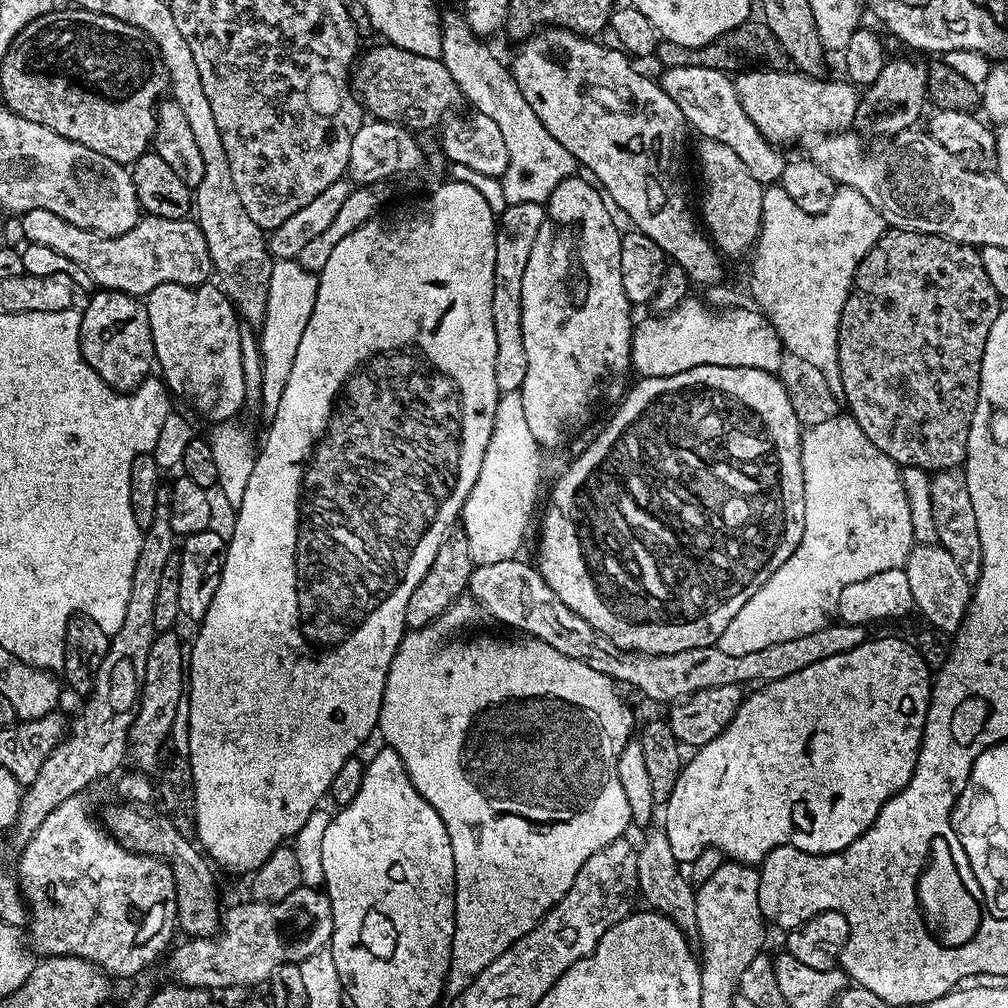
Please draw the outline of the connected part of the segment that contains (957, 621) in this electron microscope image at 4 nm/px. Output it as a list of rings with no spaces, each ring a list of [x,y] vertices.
[[[920,542],[913,547],[903,569],[910,582],[915,611],[920,611],[931,627],[955,634],[964,623],[968,604],[972,601],[973,585],[962,575],[962,570],[958,570],[954,558],[950,558],[950,554],[946,554],[946,550],[935,542]]]

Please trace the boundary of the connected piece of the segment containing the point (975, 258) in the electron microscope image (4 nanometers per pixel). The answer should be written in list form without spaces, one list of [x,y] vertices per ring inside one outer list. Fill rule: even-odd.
[[[895,230],[885,231],[872,249],[866,254],[866,258],[862,258],[862,262],[858,266],[858,270],[852,279],[852,289],[846,298],[846,306],[842,306],[842,318],[838,326],[838,370],[842,378],[842,390],[844,391],[843,403],[848,404],[847,411],[856,419],[858,426],[862,426],[862,434],[866,434],[866,438],[870,438],[870,442],[874,442],[874,446],[878,446],[878,450],[882,450],[882,454],[889,456],[895,464],[900,465],[901,469],[905,468],[922,468],[929,474],[937,472],[945,472],[948,468],[960,468],[966,458],[966,446],[970,438],[970,426],[974,422],[974,410],[978,406],[978,394],[980,393],[980,375],[982,374],[982,354],[986,350],[986,337],[990,334],[990,326],[994,326],[994,318],[998,318],[1002,301],[998,290],[994,290],[990,277],[986,274],[986,266],[982,266],[982,258],[979,251],[971,244],[959,244],[953,240],[947,240],[941,236],[934,234],[922,234],[921,232],[898,232]]]

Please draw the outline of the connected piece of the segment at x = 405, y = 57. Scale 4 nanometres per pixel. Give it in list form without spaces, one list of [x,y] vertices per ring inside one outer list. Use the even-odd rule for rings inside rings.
[[[380,42],[377,48],[372,48],[365,56],[363,53],[359,57],[354,68],[354,91],[356,99],[369,117],[391,124],[401,124],[409,130],[432,127],[435,129],[449,113],[459,109],[456,107],[462,104],[458,86],[454,78],[450,78],[450,70],[446,70],[446,66],[439,59],[422,58],[422,54],[410,54],[410,50],[402,50],[387,42]]]

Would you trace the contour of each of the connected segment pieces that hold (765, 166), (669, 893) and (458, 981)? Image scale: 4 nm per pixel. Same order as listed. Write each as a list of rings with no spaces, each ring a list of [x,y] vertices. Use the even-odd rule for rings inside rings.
[[[678,66],[664,68],[658,76],[658,83],[666,94],[674,101],[674,106],[682,110],[685,125],[692,128],[705,140],[725,143],[741,158],[746,170],[763,186],[772,186],[777,183],[786,163],[781,149],[772,144],[746,118],[746,110],[742,110],[742,102],[738,102],[736,85],[733,77],[727,72],[706,70],[702,66]]]
[[[648,826],[643,829],[644,841],[639,841],[636,849],[638,858],[639,895],[651,911],[670,918],[680,927],[681,932],[692,934],[696,931],[696,888],[689,877],[682,871],[681,865],[674,858],[674,850],[670,850],[670,838],[666,838],[663,827]]]
[[[461,598],[433,624],[405,631],[390,662],[378,725],[379,735],[384,735],[383,743],[393,748],[398,758],[402,758],[406,774],[410,774],[410,782],[414,782],[414,790],[418,790],[418,794],[422,794],[422,798],[426,798],[426,802],[438,810],[438,818],[446,822],[446,834],[450,834],[450,846],[454,846],[456,925],[452,939],[452,961],[446,981],[447,995],[452,998],[464,993],[472,979],[482,974],[482,970],[486,970],[486,966],[490,966],[498,954],[502,954],[518,938],[530,934],[530,930],[540,924],[541,918],[564,897],[566,890],[574,886],[574,878],[578,878],[578,870],[582,870],[586,858],[590,858],[590,854],[598,854],[598,850],[610,846],[610,842],[621,839],[632,824],[630,802],[626,802],[626,794],[618,778],[618,758],[628,741],[633,739],[634,728],[632,732],[632,712],[624,705],[616,681],[606,674],[598,674],[598,670],[586,666],[586,662],[558,654],[558,650],[535,638],[448,640],[448,635],[455,628],[466,627],[475,618],[476,612],[478,605],[475,600]]]

